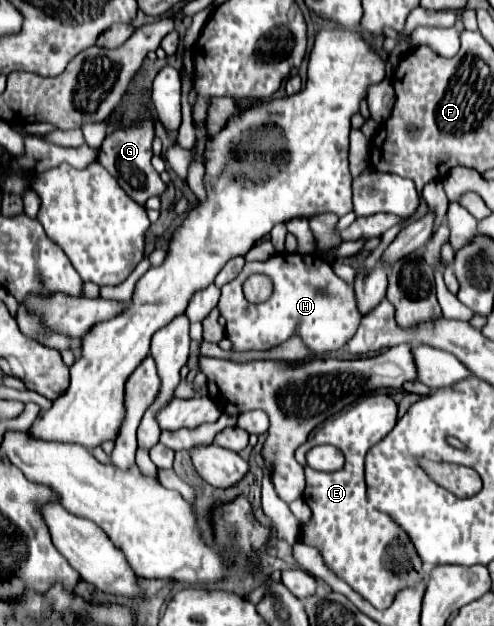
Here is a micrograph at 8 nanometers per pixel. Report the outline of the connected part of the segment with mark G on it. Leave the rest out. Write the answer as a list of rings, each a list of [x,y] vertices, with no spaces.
[[[146,122],[136,128],[116,130],[114,134],[106,136],[106,140],[102,144],[102,154],[100,154],[100,164],[112,174],[112,178],[116,178],[116,182],[122,186],[122,190],[132,200],[136,200],[140,206],[144,206],[146,198],[160,196],[166,190],[166,184],[160,180],[160,174],[150,164],[152,140],[154,140],[152,122]]]

